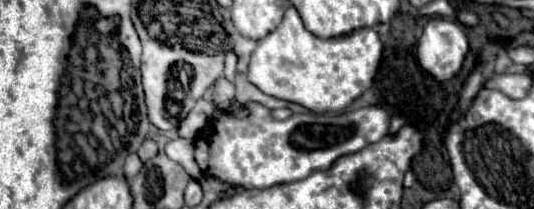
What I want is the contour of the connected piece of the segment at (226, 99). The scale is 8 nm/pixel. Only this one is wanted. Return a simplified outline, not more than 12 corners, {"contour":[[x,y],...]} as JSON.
{"contour":[[222,75],[214,83],[212,105],[226,109],[234,85]]}

